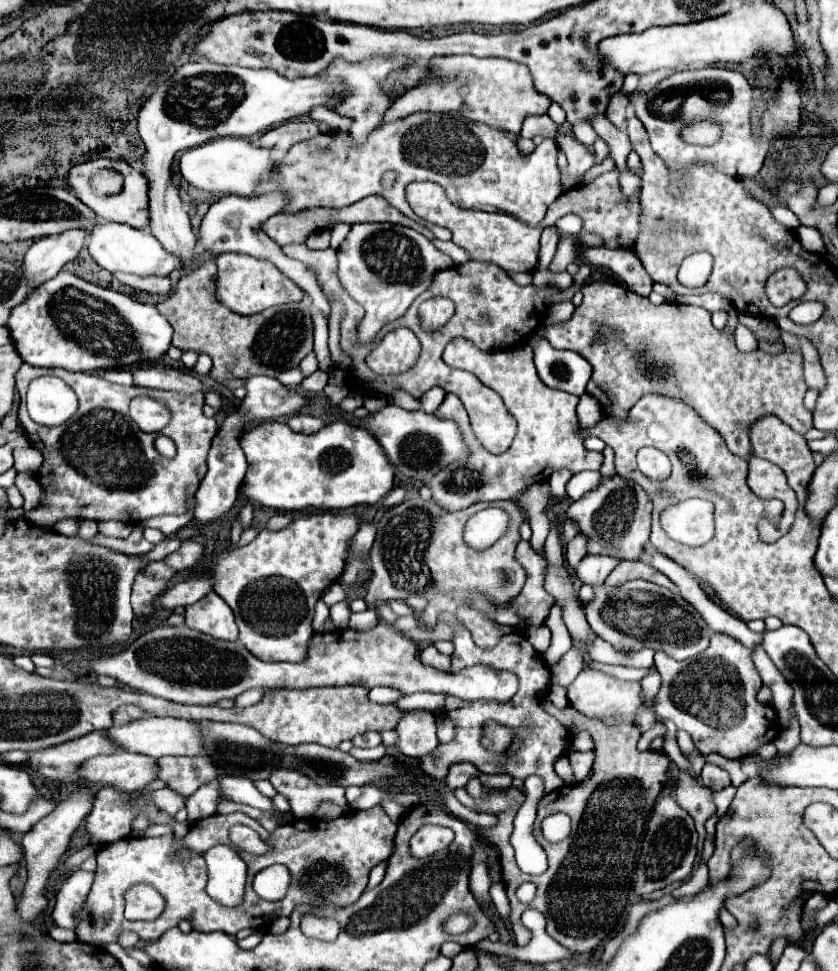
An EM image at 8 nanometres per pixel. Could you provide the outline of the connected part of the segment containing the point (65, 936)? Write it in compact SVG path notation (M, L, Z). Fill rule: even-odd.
M54 926L50 930L50 936L58 942L76 942L76 932L74 930L64 930L64 928L58 928L58 926Z

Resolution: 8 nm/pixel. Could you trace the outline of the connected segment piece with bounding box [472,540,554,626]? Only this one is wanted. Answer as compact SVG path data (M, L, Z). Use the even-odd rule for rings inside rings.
M524 540L518 542L518 546L516 546L515 550L515 558L522 564L522 568L526 570L526 584L524 584L522 592L518 594L518 598L516 598L506 610L496 610L496 608L490 606L490 602L488 602L486 598L482 598L482 594L478 594L478 592L472 594L472 602L474 602L474 606L476 606L478 610L484 610L490 618L496 618L496 620L498 620L500 624L504 624L504 626L540 626L540 624L544 624L544 620L548 618L550 608L554 606L554 596L544 590L546 560L532 550L530 542L524 542Z

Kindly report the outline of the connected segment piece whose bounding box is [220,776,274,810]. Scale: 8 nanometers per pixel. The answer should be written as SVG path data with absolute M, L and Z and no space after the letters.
M224 776L220 780L220 792L224 798L232 800L232 802L240 802L240 804L250 804L254 808L260 808L260 810L274 810L272 806L272 800L262 796L254 782L250 782L248 778L230 778L230 776Z

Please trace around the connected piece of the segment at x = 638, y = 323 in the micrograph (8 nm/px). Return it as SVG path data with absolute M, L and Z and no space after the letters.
M596 280L582 288L584 302L576 308L574 316L556 326L546 326L546 340L558 350L574 350L592 364L592 378L588 382L588 394L604 406L606 416L626 418L628 410L644 394L666 394L672 398L684 398L710 426L714 426L726 440L730 452L748 460L750 424L766 414L776 414L782 422L796 432L806 434L812 428L812 413L804 408L806 382L802 376L802 356L798 352L784 350L778 356L754 350L748 354L738 352L734 338L712 326L710 312L700 306L686 304L660 304L654 306L648 298L626 290L622 284L610 280Z

